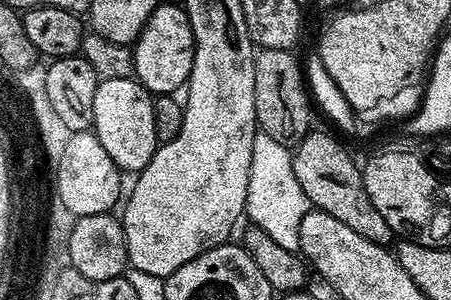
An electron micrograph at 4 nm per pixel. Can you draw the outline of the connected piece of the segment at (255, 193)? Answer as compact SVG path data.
M257 132L251 153L250 182L247 186L245 216L253 226L262 228L288 252L299 252L299 226L310 209L308 198L293 175L291 150L264 132Z

